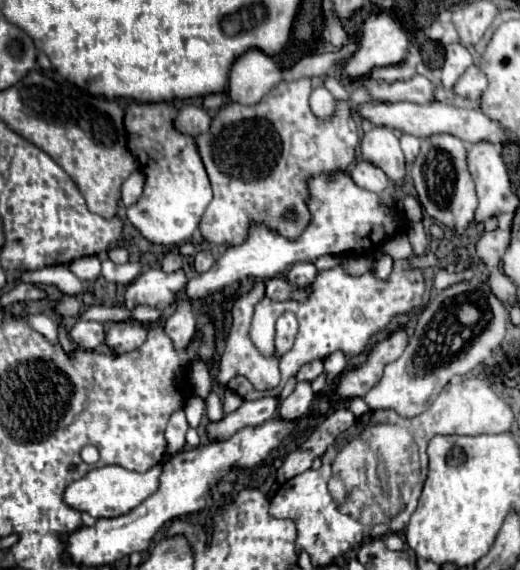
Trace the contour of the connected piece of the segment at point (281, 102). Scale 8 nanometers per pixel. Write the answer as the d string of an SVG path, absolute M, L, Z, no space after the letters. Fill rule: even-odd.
M311 78L281 82L255 106L243 106L237 102L227 104L213 116L209 132L195 138L213 186L213 200L199 224L207 242L237 246L247 240L247 230L251 226L261 224L287 240L299 238L311 222L307 206L311 198L311 178L349 170L359 144L359 132L355 136L355 130L359 130L359 126L355 126L355 116L347 102L339 102L331 120L315 118L309 108L311 86ZM295 136L313 136L313 150L297 150ZM287 208L297 212L297 222L287 222L283 218Z

